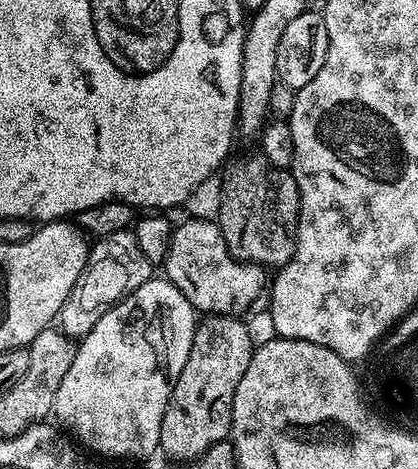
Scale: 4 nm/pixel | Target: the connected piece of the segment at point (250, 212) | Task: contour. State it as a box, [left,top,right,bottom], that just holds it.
[218,152,300,268]

